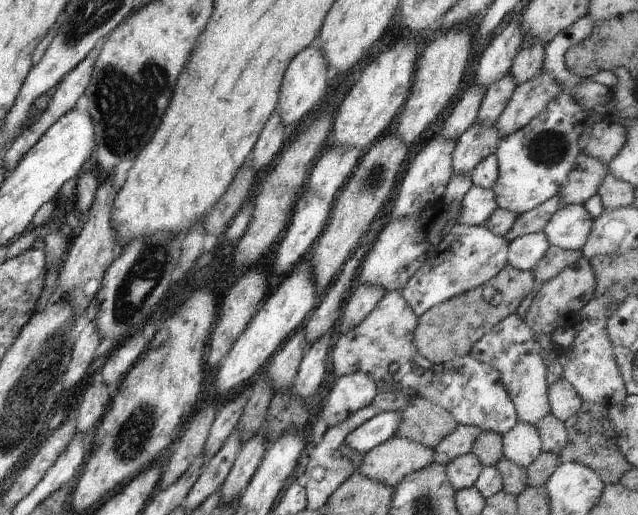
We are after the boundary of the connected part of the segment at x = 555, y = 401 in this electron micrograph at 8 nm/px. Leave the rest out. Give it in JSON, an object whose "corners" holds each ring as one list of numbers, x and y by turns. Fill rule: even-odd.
{"corners":[[564,378,548,385,548,396,551,413,562,422,572,418,580,410,580,395]]}

